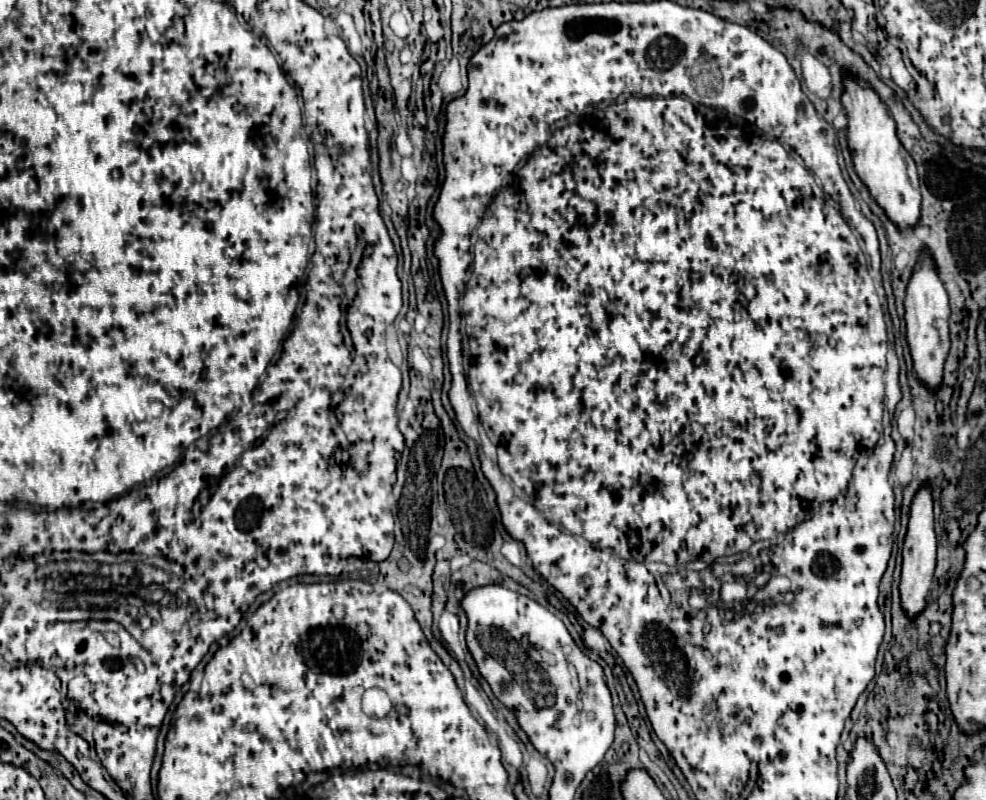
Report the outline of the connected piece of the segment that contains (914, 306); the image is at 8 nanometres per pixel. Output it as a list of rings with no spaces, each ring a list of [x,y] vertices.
[[[923,252],[919,268],[913,272],[907,298],[905,298],[905,324],[907,324],[907,344],[913,358],[913,370],[927,390],[937,390],[943,384],[943,366],[951,348],[949,340],[949,298],[945,286],[933,268],[929,256]]]

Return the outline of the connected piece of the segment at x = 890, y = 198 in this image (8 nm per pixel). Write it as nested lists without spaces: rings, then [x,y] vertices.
[[[851,76],[845,78],[845,94],[843,106],[847,110],[849,128],[847,128],[847,142],[853,156],[855,172],[861,182],[869,188],[869,194],[877,200],[877,204],[885,210],[887,218],[899,228],[909,230],[919,224],[921,218],[921,192],[919,192],[919,178],[917,168],[909,152],[901,146],[895,130],[895,122],[877,96],[877,92],[869,86],[855,82]]]

